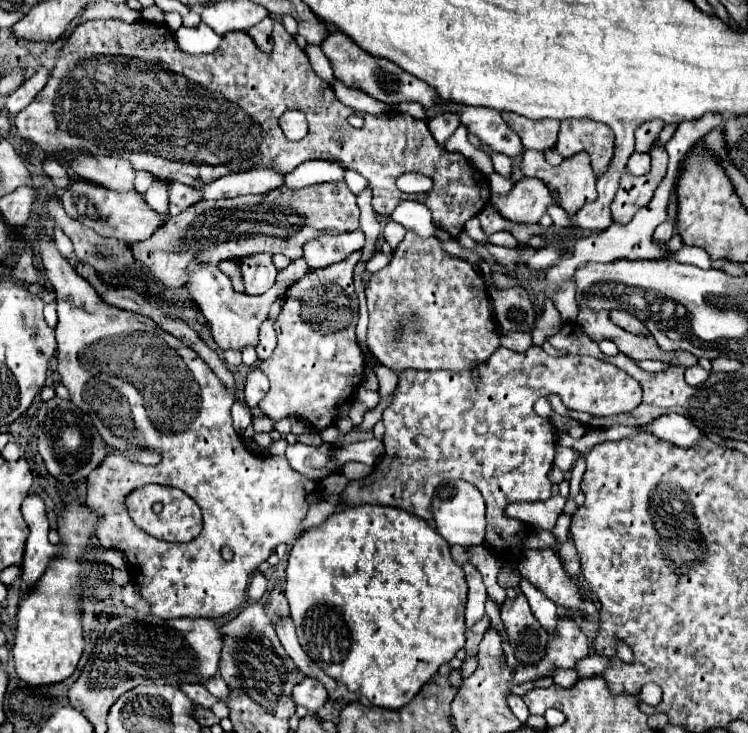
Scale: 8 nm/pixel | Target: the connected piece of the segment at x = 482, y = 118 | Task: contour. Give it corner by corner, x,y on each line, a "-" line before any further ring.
447,103
449,111
455,111
461,117
461,123
473,131
485,145
491,145
493,151
515,157
523,151
521,139
505,125
499,111
487,107
465,107
457,103

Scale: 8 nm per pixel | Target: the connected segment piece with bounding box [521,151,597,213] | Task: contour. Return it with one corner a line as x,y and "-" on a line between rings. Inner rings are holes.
525,151
523,159
521,159
521,173
525,177
539,177
541,181
545,181
545,185
553,193
555,201
567,213
575,213
587,201
595,201
597,199
597,191
595,191
597,177
593,175
593,167
589,163
589,153
577,153
573,157
563,159
561,165
551,165
551,163
545,161
545,151

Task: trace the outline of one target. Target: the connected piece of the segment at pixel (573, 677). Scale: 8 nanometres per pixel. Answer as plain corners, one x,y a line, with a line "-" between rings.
559,669
559,671
553,675
553,679
555,679
557,685
569,689
569,687
573,687
573,685
579,681
579,673
577,673
575,669

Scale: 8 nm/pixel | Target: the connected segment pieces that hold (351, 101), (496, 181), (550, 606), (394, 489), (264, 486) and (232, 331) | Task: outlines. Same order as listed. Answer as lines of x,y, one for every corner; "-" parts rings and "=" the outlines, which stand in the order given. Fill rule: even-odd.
335,81
331,87
335,89
337,99
339,99
343,105
355,109
355,111
371,113
371,115
381,115
381,113
391,111
389,105
385,105
385,103
381,103
381,101
365,95
363,91
357,91
357,89
353,89
353,87
345,87
345,83
=
491,173
489,175
489,181
491,181
491,191
493,193
505,193
505,191
509,191
511,187
513,187
513,183
509,181
509,179
505,179
505,177
501,177
499,173
=
521,577
519,587
521,587
521,593
527,597
527,601
529,601
529,605
531,605
533,615
539,619
539,623
541,623
547,631
551,631
553,625
555,625
555,617
557,617
557,607
555,607
555,603
549,601
549,599
545,599
545,595
541,595
541,591
537,591
535,587
531,587
531,583
529,583
525,577
=
535,345
529,347
525,353
515,353
499,347
481,367
479,381
461,375
455,377
451,371
405,369
399,373
399,383
393,391
391,405
383,411
385,455
381,463
373,467
371,475
347,483
347,487
339,495
339,507
363,503
391,505
415,513
425,521
431,521
431,495
435,487
449,479
463,479
483,493
487,505
487,543
499,553
503,561
517,561
521,557
519,543
527,537
529,529
517,519
507,519
503,515
503,509
509,503
545,501
551,497
551,483
547,475
553,467
555,457
555,427
551,427
551,421
539,417
533,409
539,397
547,397
551,393
561,395
563,403
573,410
603,417
633,411
641,403
643,389
631,375
625,375
625,371
613,367
607,361
571,355
551,357
=
39,231
39,251
41,251
41,257
43,257
43,267
47,271
47,279
51,281
51,285
55,287
55,293
57,293
57,315
59,315
59,323
57,323
57,359
59,359
59,375
61,375
61,383
69,389
71,393
71,401
81,407
81,411
85,411
91,419
93,419
93,425
97,427
101,439
105,441
105,445
113,451
105,457
105,461
91,471
91,475
87,477
87,505
93,507
99,515
101,515
101,521
99,521
99,527
97,527
97,537
99,537
99,543
107,549
119,549
125,559
127,559
127,565
129,565
129,575
131,579
141,587
141,595
151,603
151,613
161,617
161,619
175,619
175,617
211,617
211,619
217,619
217,617
223,617
231,611
235,611
243,601
245,601
245,591
247,591
247,583
249,583
249,575
257,569
259,563
267,561
267,557
275,551
275,547
279,543
285,543
285,545
291,545
303,531
301,531
301,521
305,519
311,503
319,503
321,501
321,491
319,491
319,483
293,471
293,467
289,467
289,461
285,457
263,457
263,455
253,455
251,451
247,451
243,439
237,435
237,431
233,429
231,425
231,405
235,403
235,397
231,393
227,393
227,389
223,387
223,383
217,379
217,375
209,369
209,365
189,347
185,347
177,337
173,337
171,333
167,333
165,329
161,329
151,317
143,317
139,313
133,313
133,311
125,311
125,309
119,309
115,305
109,305
105,303
97,291
83,279
75,273
75,269
69,265
69,261
65,257
61,257
55,249
55,243
53,243
53,237
-
141,451
157,451
161,455
161,461
153,467
149,465
143,465
143,463
133,463
127,453
141,453
-
147,483
157,483
157,485
169,485
169,487
177,487
181,491
185,491
191,499
195,499
195,503
201,507
203,511
203,531
197,539
189,541
189,543
169,543
169,541
161,541
149,533
141,533
141,529
131,521
127,509
125,509
125,503
123,503
123,497
127,493
131,493
133,489
137,487
143,487
-
223,547
231,547
233,549
233,559
231,561
225,561
221,557
221,549
=
191,259
191,263
187,265
187,289
195,299
195,303
199,303
199,309
213,331
215,345
221,351
227,349
243,351
245,347
257,347
259,325
267,319
269,305
275,299
273,293
267,291
265,295
259,297
237,293
231,285
231,279
219,267
213,267
211,263
201,263
199,259

